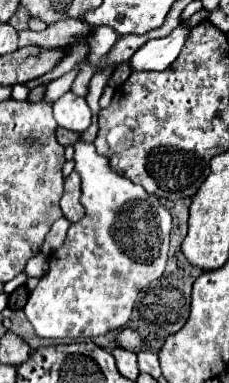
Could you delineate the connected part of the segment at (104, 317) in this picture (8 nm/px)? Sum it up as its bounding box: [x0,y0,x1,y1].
[25,138,171,338]

